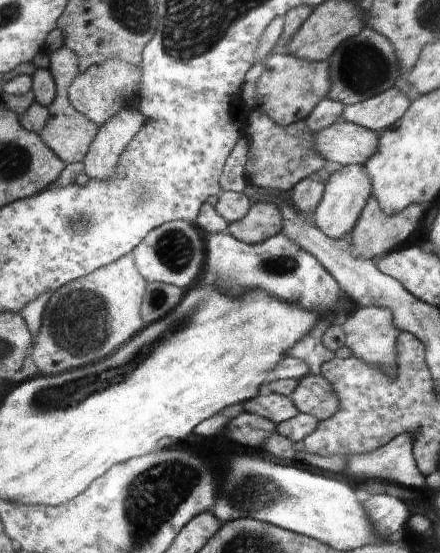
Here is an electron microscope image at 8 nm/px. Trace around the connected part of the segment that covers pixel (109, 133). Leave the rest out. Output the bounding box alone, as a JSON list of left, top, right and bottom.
[84,108,145,179]

